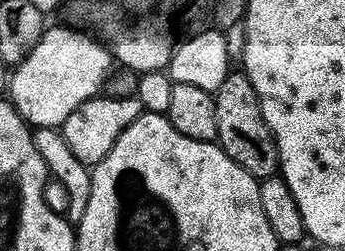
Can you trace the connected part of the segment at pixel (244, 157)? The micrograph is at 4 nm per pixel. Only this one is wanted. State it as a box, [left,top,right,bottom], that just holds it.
[214,82,279,179]

